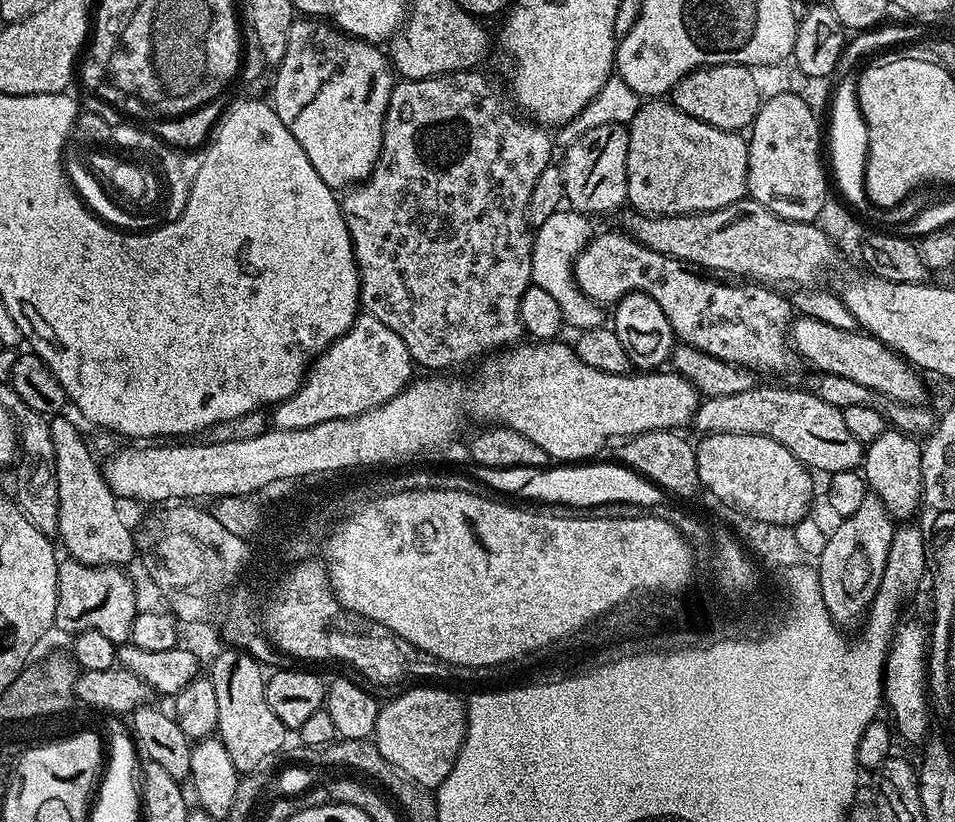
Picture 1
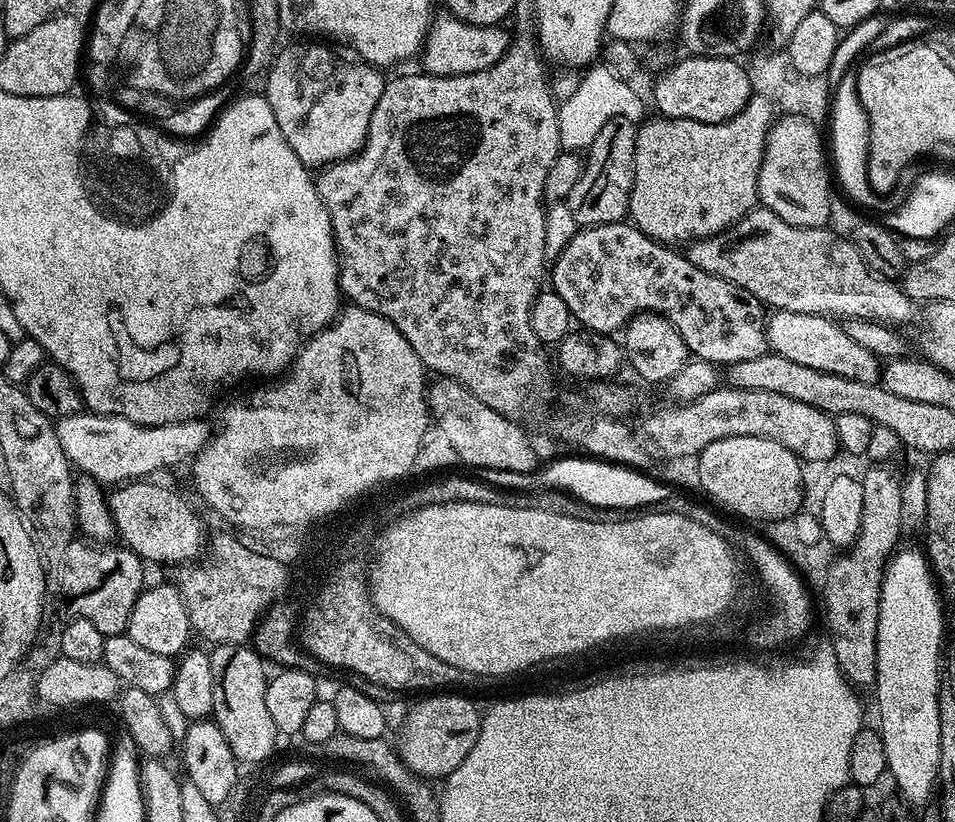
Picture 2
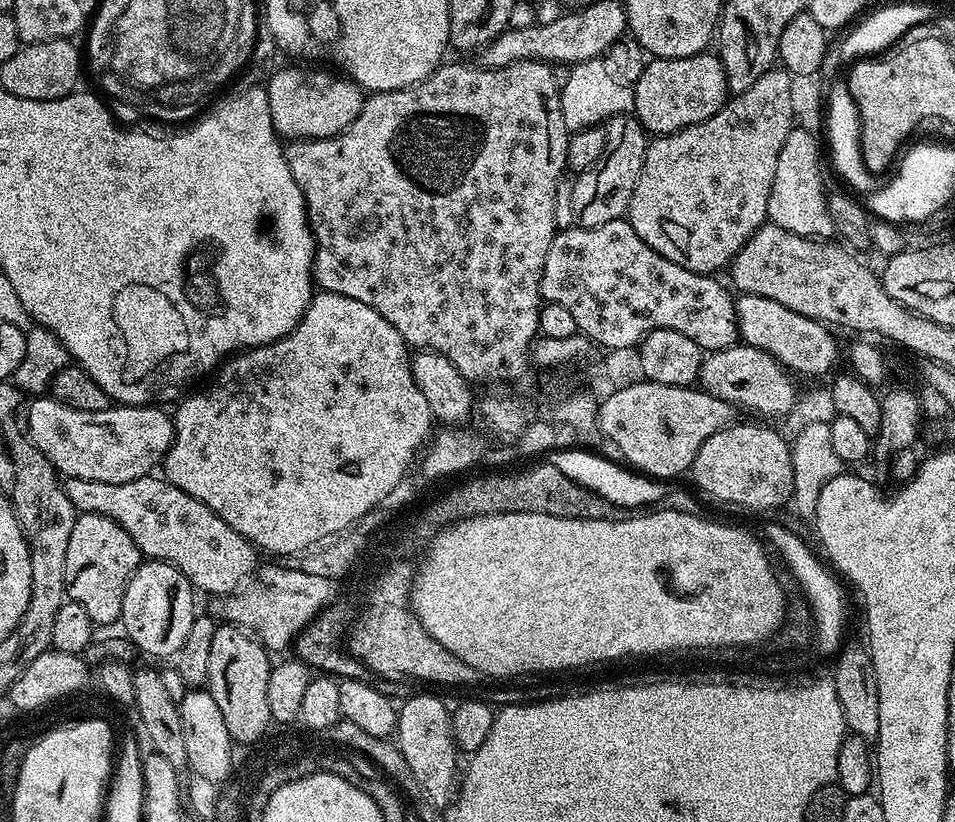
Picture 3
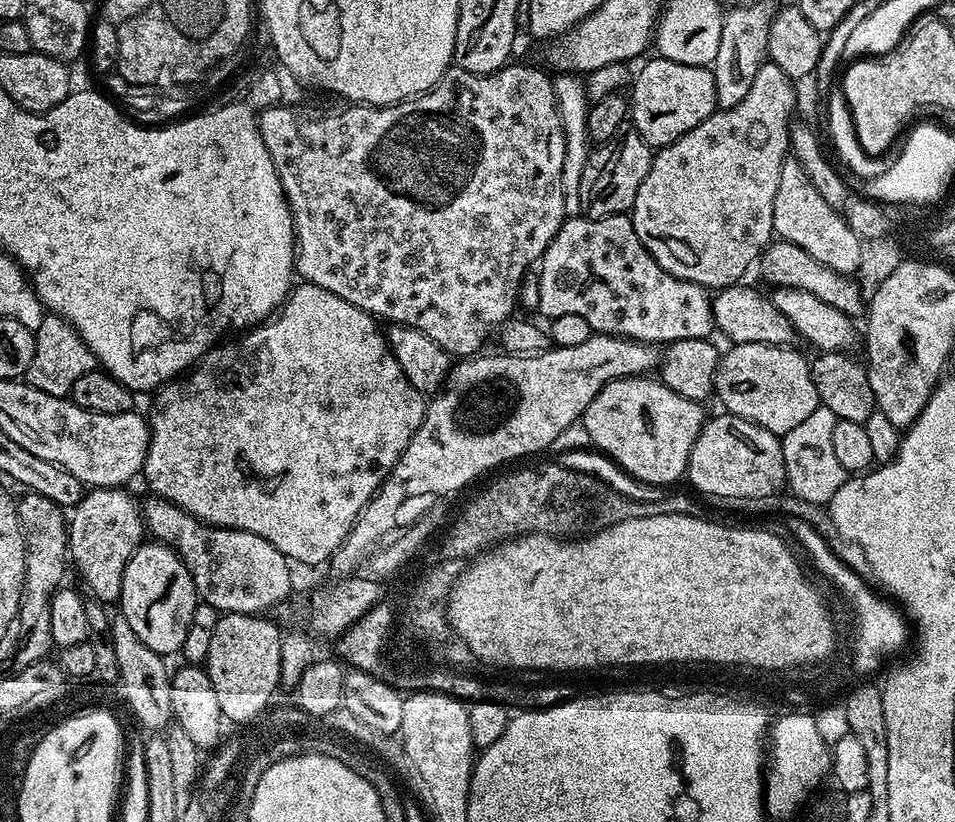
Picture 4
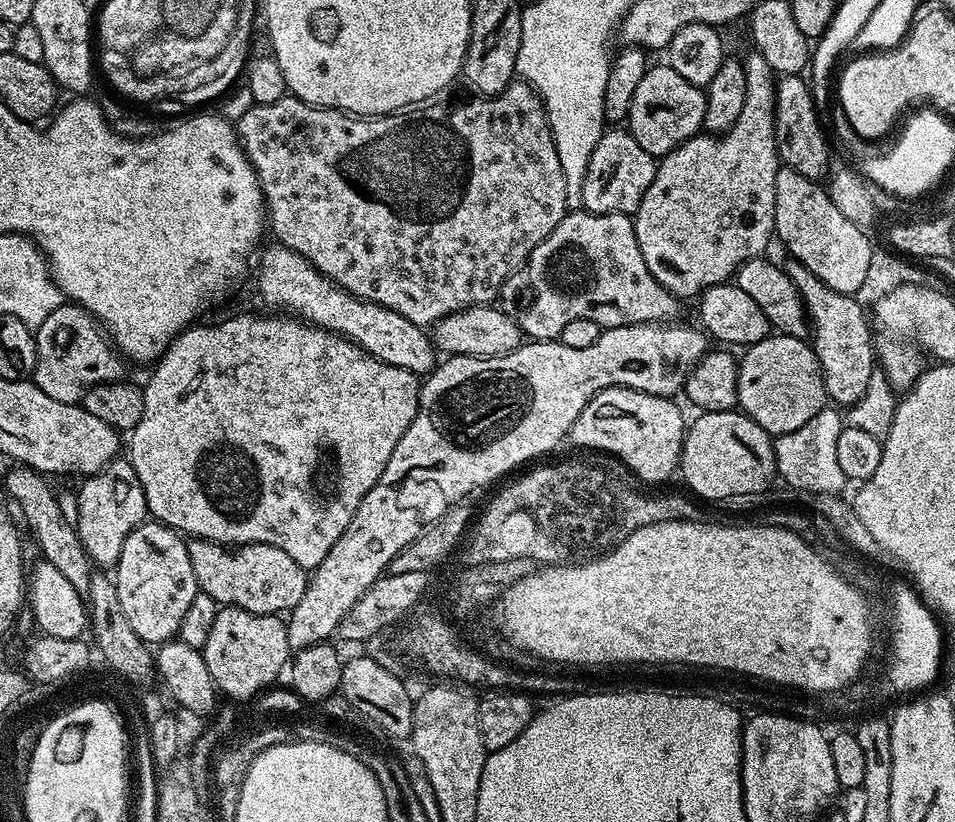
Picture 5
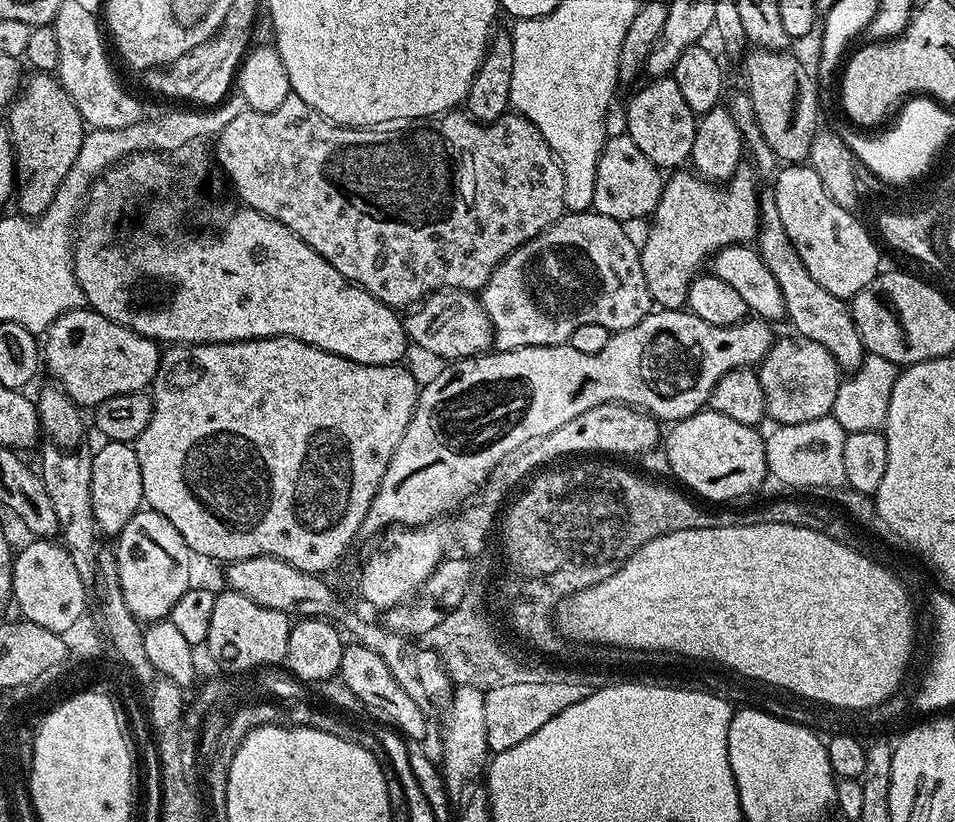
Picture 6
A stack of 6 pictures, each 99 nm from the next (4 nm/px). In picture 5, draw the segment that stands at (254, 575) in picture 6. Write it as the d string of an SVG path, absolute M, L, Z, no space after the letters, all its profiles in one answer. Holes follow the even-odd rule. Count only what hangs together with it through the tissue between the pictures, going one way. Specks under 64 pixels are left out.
M195 538L187 541L188 553L190 554L190 566L194 566L194 578L199 591L210 594L217 604L229 608L241 608L254 614L274 616L287 614L294 606L298 606L302 594L306 594L306 586L310 579L309 573L286 550L269 544L242 544L229 546L219 544L213 540L198 540Z

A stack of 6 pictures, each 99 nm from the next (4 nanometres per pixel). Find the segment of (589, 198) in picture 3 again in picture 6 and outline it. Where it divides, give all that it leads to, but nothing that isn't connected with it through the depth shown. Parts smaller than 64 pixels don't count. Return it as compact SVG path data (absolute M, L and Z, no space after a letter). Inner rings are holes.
M626 134L609 135L604 141L604 148L598 158L598 174L594 178L594 202L591 211L606 214L606 218L614 218L621 222L640 220L651 217L658 206L658 198L662 198L665 177L638 146Z

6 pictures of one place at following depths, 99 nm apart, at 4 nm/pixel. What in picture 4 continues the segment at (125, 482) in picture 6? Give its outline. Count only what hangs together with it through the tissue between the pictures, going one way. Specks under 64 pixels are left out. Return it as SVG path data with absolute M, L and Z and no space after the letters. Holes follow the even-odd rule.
M127 487L92 488L85 491L83 498L71 509L67 517L68 551L74 572L84 579L87 595L101 602L119 601L122 590L122 574L126 562L133 552L145 543L146 525L141 505L136 504Z

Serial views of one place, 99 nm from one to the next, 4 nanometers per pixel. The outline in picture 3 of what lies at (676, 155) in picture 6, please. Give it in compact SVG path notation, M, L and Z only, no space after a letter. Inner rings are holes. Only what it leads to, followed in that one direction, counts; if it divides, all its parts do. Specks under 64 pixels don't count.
M705 50L699 56L687 56L686 58L674 58L673 60L661 60L652 58L647 61L633 89L634 115L640 121L645 132L653 137L669 136L671 132L682 130L691 124L701 124L706 118L710 118L718 109L724 107L730 93L726 82L726 70L722 66L719 55Z

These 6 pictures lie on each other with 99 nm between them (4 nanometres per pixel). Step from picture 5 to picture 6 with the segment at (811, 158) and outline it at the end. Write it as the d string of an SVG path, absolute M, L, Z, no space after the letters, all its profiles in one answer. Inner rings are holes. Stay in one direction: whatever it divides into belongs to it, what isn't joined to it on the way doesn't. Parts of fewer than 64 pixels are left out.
M754 48L743 60L745 87L748 97L752 99L762 138L766 138L777 161L785 165L807 161L811 154L811 143L818 131L816 123L820 120L821 89L815 77L786 50L778 52Z

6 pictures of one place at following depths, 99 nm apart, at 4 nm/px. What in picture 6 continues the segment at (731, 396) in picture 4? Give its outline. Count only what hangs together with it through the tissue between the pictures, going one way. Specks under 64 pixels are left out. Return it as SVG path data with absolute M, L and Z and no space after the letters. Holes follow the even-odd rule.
M789 334L785 340L777 339L773 343L772 349L758 365L758 375L765 413L773 416L776 424L793 424L832 414L842 370L826 346L818 346L818 342L810 342L810 338L805 336Z

